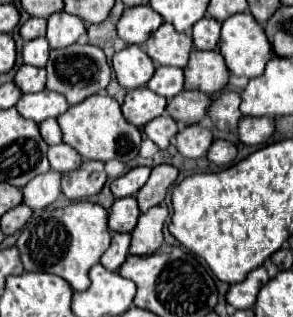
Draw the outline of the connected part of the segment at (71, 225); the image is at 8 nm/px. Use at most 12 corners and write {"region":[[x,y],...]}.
{"region":[[100,204],[36,210],[20,232],[28,272],[90,286],[112,232]]}

